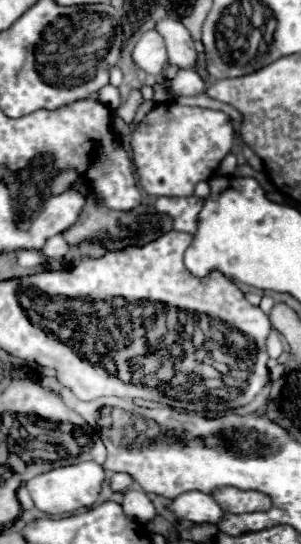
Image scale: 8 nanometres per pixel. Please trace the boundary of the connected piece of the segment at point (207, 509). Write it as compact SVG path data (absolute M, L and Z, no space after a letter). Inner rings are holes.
M186 491L170 501L168 509L178 519L188 519L192 523L218 523L222 519L222 509L210 495L200 491Z

